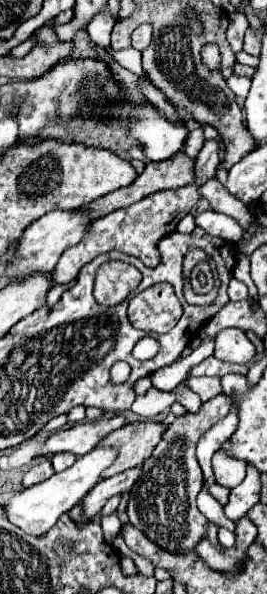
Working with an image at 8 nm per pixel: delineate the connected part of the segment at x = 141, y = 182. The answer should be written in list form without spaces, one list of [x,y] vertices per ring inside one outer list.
[[[176,153],[174,157],[158,163],[148,163],[144,171],[136,177],[136,181],[120,191],[112,191],[110,195],[104,195],[102,199],[84,205],[94,219],[104,217],[110,211],[130,207],[136,201],[144,199],[146,195],[162,189],[178,189],[184,185],[190,185],[194,181],[194,159],[186,153]]]

